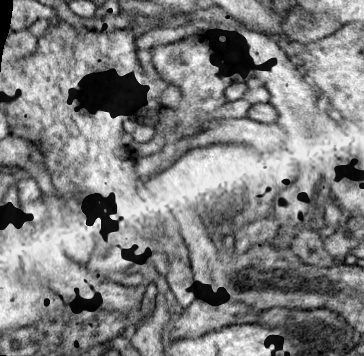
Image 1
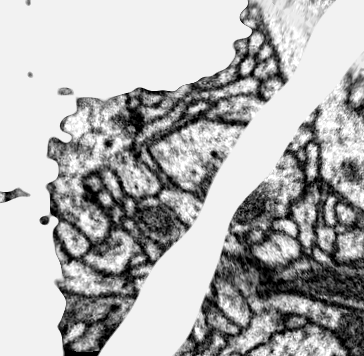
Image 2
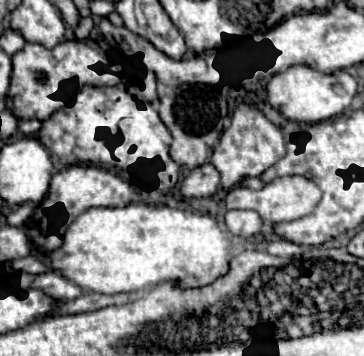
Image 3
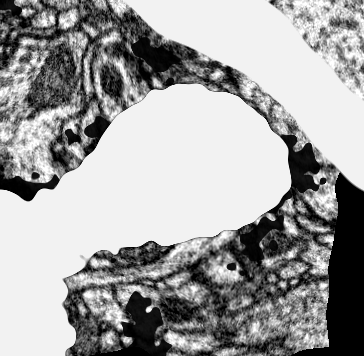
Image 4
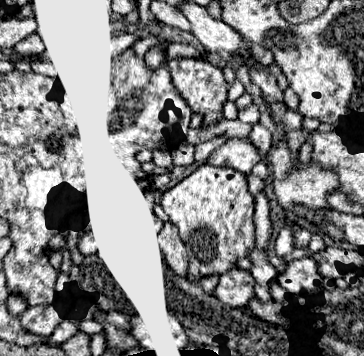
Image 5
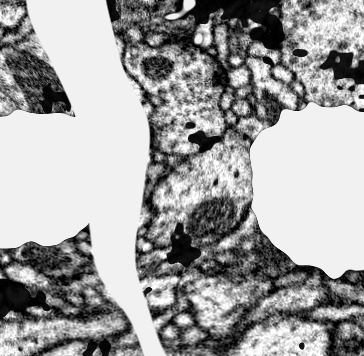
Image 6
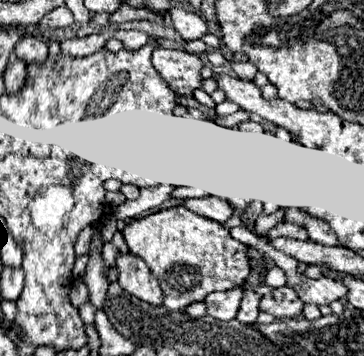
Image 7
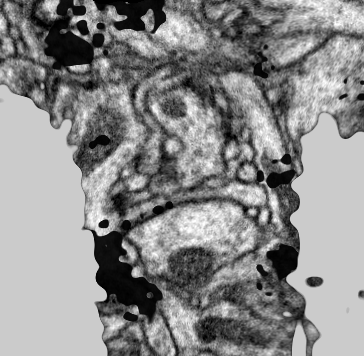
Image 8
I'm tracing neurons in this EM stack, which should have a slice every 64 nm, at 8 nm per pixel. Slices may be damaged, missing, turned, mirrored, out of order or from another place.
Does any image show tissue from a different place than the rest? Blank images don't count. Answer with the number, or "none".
3

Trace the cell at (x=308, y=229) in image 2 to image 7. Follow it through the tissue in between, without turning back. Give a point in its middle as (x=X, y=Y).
(x=248, y=313)

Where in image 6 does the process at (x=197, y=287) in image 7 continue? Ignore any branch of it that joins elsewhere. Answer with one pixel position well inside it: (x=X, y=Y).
(x=202, y=199)

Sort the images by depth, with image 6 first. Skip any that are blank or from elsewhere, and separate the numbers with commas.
6, 4, 8, 1, 2, 5, 7

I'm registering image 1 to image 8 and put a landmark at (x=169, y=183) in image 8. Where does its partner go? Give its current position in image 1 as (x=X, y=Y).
(x=171, y=132)

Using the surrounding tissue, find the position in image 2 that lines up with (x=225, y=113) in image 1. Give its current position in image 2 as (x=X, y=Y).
(x=237, y=91)

